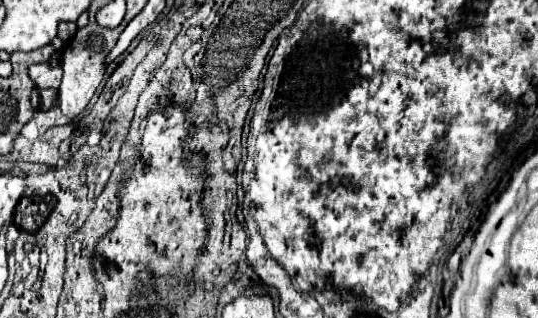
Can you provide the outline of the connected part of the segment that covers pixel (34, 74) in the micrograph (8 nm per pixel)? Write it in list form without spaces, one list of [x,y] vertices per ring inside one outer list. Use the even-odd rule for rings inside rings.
[[[41,62],[35,66],[29,66],[29,78],[39,88],[57,88],[61,82],[61,68],[51,66],[49,62]]]

